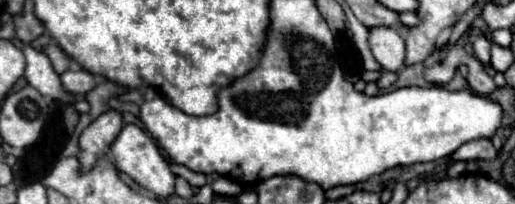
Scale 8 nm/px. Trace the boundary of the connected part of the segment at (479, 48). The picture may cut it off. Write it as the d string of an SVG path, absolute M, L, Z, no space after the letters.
M478 37L476 41L474 41L474 53L476 53L476 57L484 63L484 65L490 65L490 41L486 39L486 37Z

